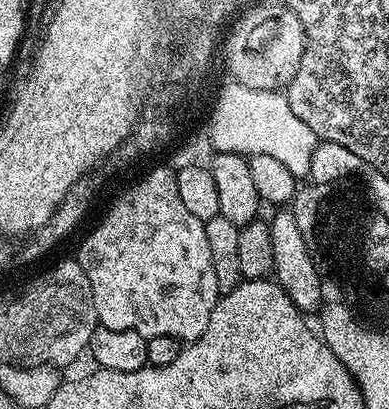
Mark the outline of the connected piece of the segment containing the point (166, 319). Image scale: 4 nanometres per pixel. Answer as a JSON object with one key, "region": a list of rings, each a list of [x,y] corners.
{"region":[[[170,168],[152,169],[137,185],[132,185],[112,206],[108,209],[108,214],[101,220],[95,222],[96,233],[85,232],[82,239],[84,242],[78,245],[80,251],[80,266],[82,271],[86,271],[86,279],[90,279],[90,291],[94,299],[94,311],[96,320],[105,329],[114,331],[138,331],[138,335],[146,338],[154,336],[176,337],[181,343],[191,343],[206,331],[210,323],[210,311],[214,311],[218,298],[221,296],[218,287],[218,279],[214,279],[214,259],[210,259],[210,243],[206,240],[204,222],[199,221],[186,207],[182,207],[182,199],[178,199],[178,187],[176,186],[176,174]]]}

